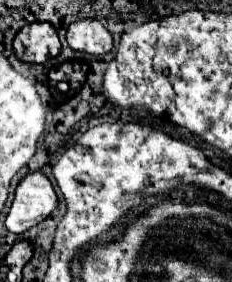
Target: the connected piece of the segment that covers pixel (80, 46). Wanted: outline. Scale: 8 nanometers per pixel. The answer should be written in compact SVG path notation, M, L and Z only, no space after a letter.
M79 20L67 28L67 44L75 52L89 52L95 56L107 54L113 48L111 34L97 20Z

